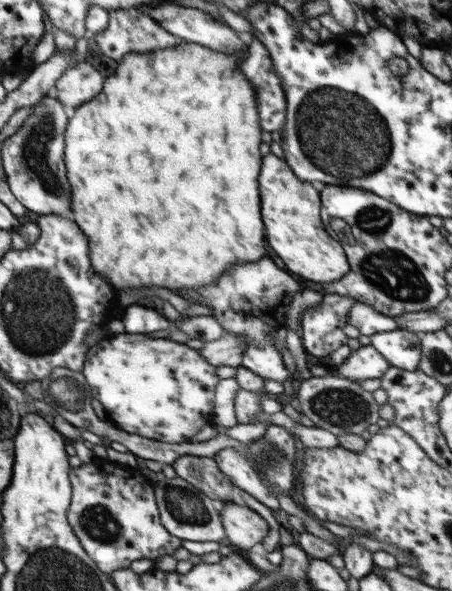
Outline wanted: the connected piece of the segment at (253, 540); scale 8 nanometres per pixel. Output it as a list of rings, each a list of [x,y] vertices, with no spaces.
[[[239,500],[224,502],[219,513],[230,546],[250,550],[268,535],[266,520]]]

